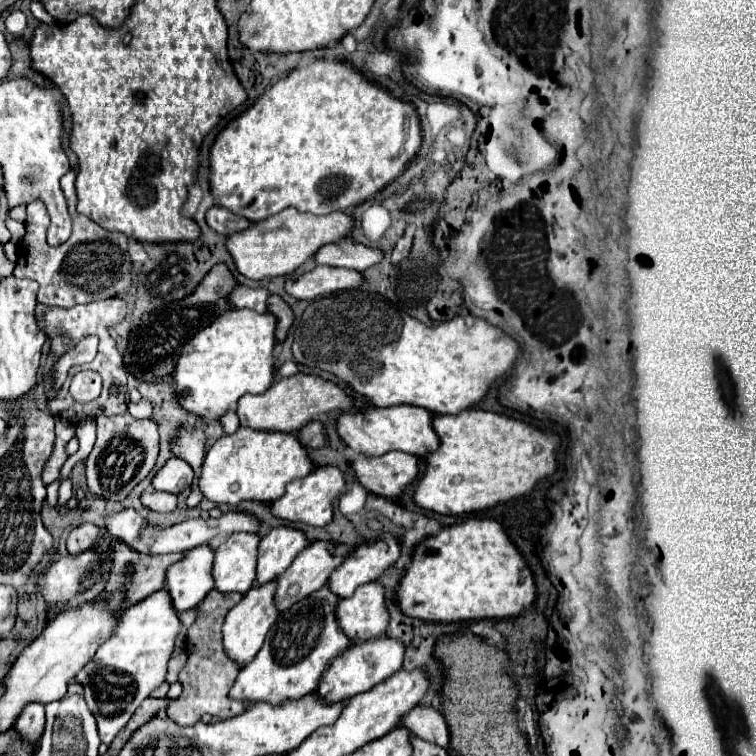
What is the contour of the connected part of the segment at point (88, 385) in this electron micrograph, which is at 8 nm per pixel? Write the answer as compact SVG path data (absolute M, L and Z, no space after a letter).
M91 370L77 372L73 376L73 382L70 384L69 391L77 402L91 402L91 400L99 398L101 376L97 372L91 372Z

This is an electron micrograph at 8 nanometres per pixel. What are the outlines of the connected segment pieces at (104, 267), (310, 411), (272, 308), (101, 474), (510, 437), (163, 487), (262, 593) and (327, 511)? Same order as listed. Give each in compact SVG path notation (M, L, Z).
M77 168L69 170L61 178L61 190L69 204L69 214L73 218L73 232L67 242L61 246L47 244L47 208L41 200L35 200L27 206L27 220L25 220L25 236L17 246L17 278L31 278L39 284L37 302L47 306L75 306L75 304L89 304L95 300L105 300L127 292L133 284L133 262L129 256L127 236L119 232L109 232L89 220L87 216L77 212L77 192L75 192L75 176Z
M295 374L289 378L275 380L271 388L259 396L245 394L243 398L239 398L237 416L241 420L241 426L257 430L295 432L301 430L305 424L309 424L313 418L319 418L321 414L329 414L333 410L349 410L353 404L355 400L349 394L345 394L337 384L313 374Z
M277 294L269 296L267 304L269 304L269 312L273 312L273 314L277 316L277 320L279 320L279 322L277 322L275 336L277 336L279 342L283 342L285 336L287 336L287 330L289 330L291 324L295 322L295 314L293 314L291 306L289 306L281 296L277 296Z
M131 414L125 416L99 416L97 418L97 440L85 460L89 492L113 502L121 502L129 492L151 474L159 454L159 434L153 420L135 420Z
M485 410L435 416L433 428L441 440L441 446L425 458L427 468L417 482L413 496L425 510L433 510L443 516L463 516L487 510L531 494L541 480L557 472L561 438L555 432Z
M181 458L167 460L165 466L153 476L153 488L171 494L179 494L191 488L191 482L193 482L193 468Z
M277 578L265 582L265 586L251 586L251 590L247 590L247 594L243 594L243 600L225 618L223 646L229 654L229 658L235 658L241 666L249 664L255 658L255 654L261 650L265 634L269 632L271 624L279 616L279 610L275 606L275 586L277 586Z
M319 466L309 476L295 480L287 486L283 498L271 502L271 510L275 516L291 522L303 522L311 526L327 526L333 520L333 506L345 490L345 476L337 466Z

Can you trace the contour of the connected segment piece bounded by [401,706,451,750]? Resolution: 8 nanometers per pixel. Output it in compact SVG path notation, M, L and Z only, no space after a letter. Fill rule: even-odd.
M417 706L409 714L403 716L401 724L407 726L415 736L419 736L427 742L435 742L437 746L441 746L445 750L451 746L449 726L447 726L443 714L433 708Z

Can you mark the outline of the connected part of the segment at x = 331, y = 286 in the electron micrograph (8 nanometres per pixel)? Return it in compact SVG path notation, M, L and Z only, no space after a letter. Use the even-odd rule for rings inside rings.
M317 266L315 270L305 272L295 280L287 280L285 290L299 300L313 300L323 294L359 288L361 284L363 284L361 272L347 268L333 268L333 266Z

